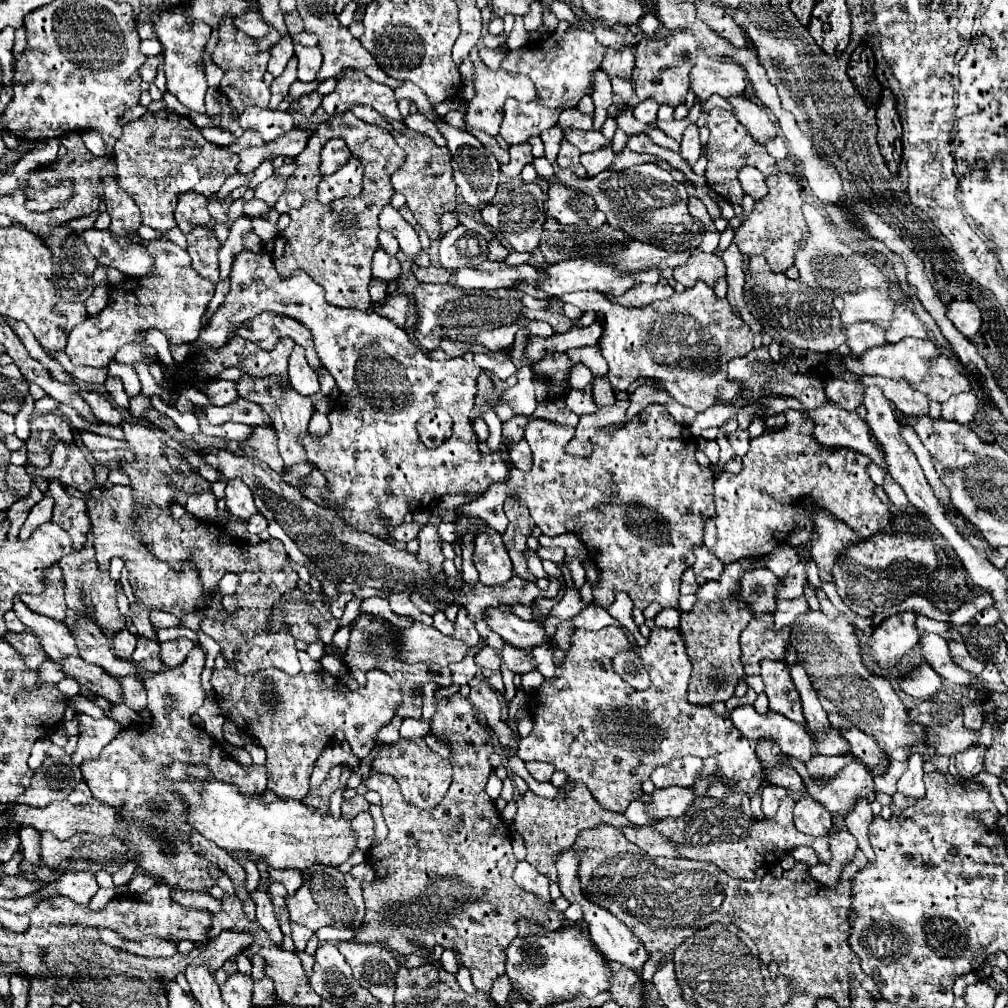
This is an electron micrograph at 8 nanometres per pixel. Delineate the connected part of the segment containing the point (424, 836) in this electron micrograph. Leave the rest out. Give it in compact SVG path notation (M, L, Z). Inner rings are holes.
M453 695L449 703L439 701L437 713L431 719L431 733L447 743L451 751L449 761L453 765L453 781L439 807L431 811L421 811L415 805L407 803L401 797L399 785L391 775L383 775L371 769L369 779L365 781L367 789L379 791L381 795L383 817L389 827L389 835L385 841L371 847L367 855L367 863L373 867L375 879L371 883L361 883L367 911L361 927L355 929L355 941L381 943L397 955L417 957L429 955L435 945L441 945L443 949L451 949L459 957L457 963L469 969L473 985L487 993L491 991L491 983L499 975L503 975L503 947L507 947L517 935L515 921L519 917L537 919L537 923L543 923L543 927L555 931L563 925L565 915L553 903L545 903L537 895L521 889L513 879L517 859L511 849L511 831L499 817L491 797L485 793L485 783L493 769L489 765L489 755L495 751L495 747L487 729L479 725L473 705L461 695ZM447 877L453 879L453 885L443 881Z

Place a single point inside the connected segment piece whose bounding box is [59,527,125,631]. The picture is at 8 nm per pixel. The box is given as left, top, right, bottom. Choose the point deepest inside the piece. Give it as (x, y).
(92, 592)

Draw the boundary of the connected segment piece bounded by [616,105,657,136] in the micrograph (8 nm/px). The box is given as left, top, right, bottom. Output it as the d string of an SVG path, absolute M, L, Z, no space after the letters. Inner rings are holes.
M627 105L622 114L616 119L617 124L623 128L623 131L630 135L636 135L642 133L646 128L652 126L657 127L657 122L654 121L652 124L643 124L633 116L633 107Z

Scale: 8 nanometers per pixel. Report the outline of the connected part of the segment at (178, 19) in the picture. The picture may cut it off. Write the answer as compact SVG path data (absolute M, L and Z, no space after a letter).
M167 11L161 15L159 23L155 25L155 33L157 33L157 39L161 41L163 53L165 53L163 69L165 69L165 77L167 77L167 91L173 93L191 111L205 113L203 97L207 91L207 81L205 81L203 49L205 49L205 43L209 41L209 25L187 17L185 13Z

